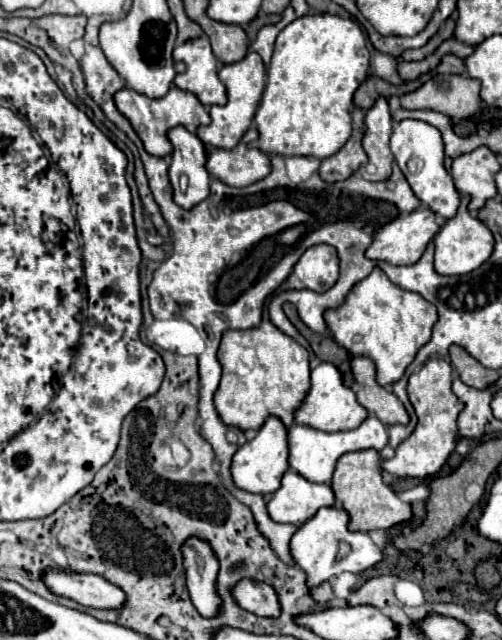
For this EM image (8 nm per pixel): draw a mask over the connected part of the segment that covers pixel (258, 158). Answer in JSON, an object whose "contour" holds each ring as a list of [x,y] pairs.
{"contour":[[[252,127],[232,151],[212,151],[206,161],[208,173],[232,187],[248,187],[264,179],[272,171],[272,165],[268,155],[258,149],[256,141],[258,131]]]}

